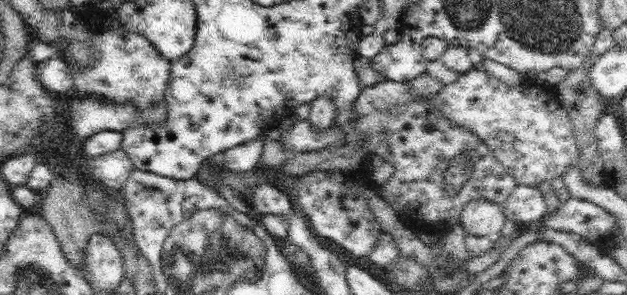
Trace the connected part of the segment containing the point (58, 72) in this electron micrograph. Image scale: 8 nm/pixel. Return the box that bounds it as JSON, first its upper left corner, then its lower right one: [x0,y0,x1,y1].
[36,56,74,95]

